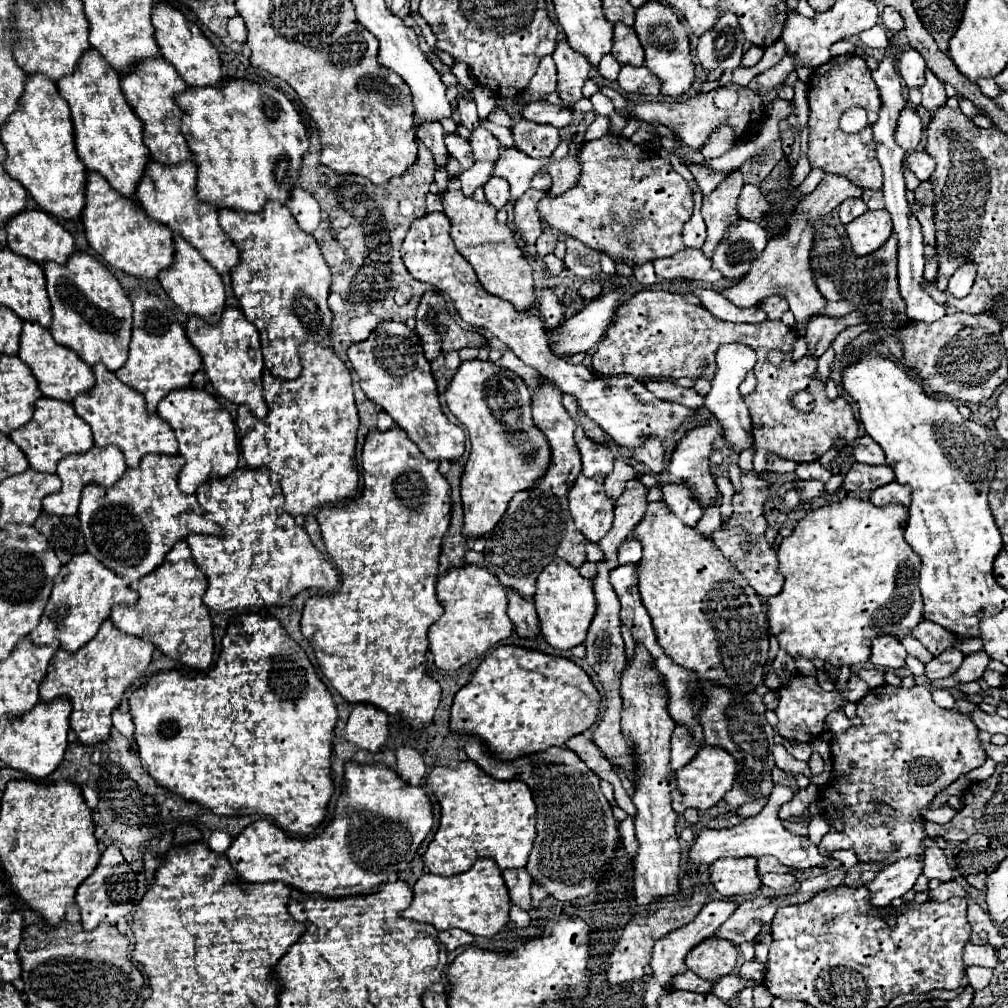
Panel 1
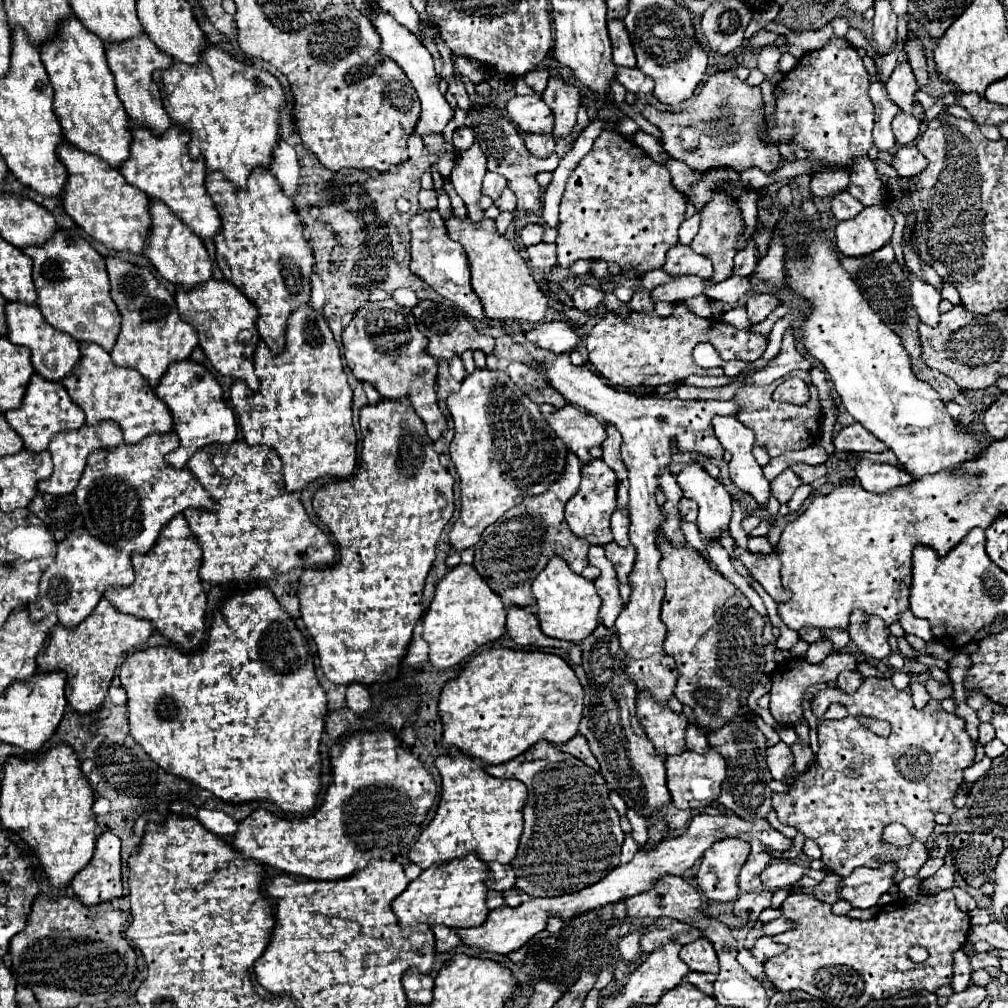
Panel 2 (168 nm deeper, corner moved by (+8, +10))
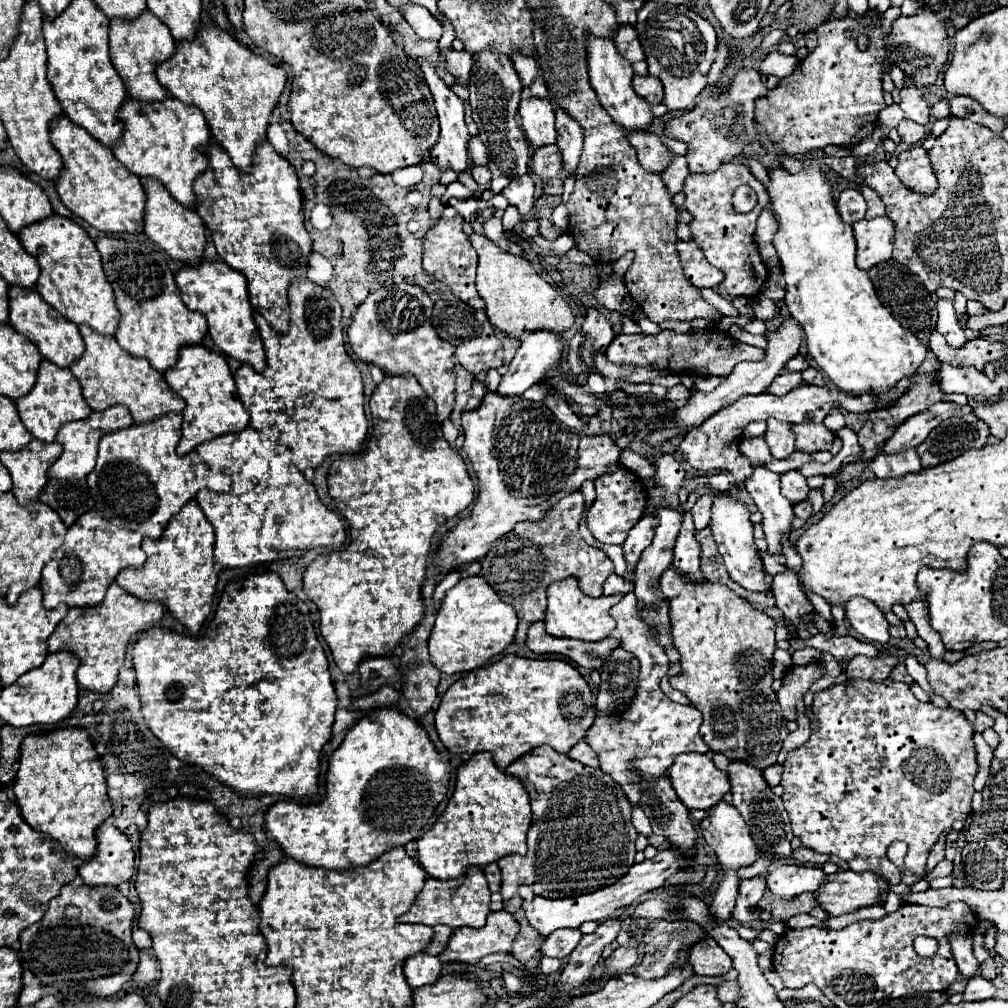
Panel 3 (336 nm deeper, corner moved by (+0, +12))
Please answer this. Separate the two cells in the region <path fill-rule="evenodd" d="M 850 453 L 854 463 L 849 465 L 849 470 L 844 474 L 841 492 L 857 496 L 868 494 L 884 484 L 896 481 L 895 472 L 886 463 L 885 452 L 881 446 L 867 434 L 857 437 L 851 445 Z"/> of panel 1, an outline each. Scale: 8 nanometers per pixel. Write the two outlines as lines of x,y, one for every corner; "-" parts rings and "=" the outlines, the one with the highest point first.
867,434
857,437
854,444
851,445
850,453
854,461
867,465
882,465
886,463
885,452
881,446
=
854,461
849,465
848,472
844,474
840,488
841,492
847,490
845,492
847,495
870,495
870,492
893,481
896,481
895,472
887,463
873,466

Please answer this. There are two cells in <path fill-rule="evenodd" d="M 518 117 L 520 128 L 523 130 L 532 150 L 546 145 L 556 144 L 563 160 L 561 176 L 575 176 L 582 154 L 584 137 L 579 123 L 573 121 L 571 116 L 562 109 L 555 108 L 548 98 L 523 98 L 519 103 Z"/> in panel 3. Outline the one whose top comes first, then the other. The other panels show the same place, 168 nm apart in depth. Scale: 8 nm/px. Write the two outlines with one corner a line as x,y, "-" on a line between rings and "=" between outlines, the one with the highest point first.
523,98
519,103
518,117
532,150
556,144
556,111
548,98
=
562,109
556,111
556,145
563,160
561,176
575,176
582,154
584,137
579,123
573,121
571,116

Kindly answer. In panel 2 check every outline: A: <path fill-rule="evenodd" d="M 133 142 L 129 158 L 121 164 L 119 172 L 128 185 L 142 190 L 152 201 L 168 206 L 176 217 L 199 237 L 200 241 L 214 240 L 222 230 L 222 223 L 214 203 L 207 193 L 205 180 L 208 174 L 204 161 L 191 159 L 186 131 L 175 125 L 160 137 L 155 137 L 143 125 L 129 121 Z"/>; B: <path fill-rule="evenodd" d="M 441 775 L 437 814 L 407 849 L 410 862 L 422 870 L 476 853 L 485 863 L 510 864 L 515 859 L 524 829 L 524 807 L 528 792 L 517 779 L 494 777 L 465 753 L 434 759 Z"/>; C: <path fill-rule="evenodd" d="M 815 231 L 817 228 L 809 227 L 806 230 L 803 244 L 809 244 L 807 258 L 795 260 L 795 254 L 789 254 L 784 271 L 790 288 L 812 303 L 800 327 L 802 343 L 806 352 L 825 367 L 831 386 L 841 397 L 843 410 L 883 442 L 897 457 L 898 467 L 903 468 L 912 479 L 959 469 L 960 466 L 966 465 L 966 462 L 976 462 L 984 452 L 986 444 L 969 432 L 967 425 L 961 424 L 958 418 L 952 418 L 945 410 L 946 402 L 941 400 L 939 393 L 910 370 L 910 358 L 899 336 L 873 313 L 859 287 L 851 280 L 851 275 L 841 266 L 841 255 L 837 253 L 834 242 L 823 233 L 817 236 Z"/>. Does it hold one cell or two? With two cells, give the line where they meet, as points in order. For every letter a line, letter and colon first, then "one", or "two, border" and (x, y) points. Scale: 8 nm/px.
A: one
B: one
C: one

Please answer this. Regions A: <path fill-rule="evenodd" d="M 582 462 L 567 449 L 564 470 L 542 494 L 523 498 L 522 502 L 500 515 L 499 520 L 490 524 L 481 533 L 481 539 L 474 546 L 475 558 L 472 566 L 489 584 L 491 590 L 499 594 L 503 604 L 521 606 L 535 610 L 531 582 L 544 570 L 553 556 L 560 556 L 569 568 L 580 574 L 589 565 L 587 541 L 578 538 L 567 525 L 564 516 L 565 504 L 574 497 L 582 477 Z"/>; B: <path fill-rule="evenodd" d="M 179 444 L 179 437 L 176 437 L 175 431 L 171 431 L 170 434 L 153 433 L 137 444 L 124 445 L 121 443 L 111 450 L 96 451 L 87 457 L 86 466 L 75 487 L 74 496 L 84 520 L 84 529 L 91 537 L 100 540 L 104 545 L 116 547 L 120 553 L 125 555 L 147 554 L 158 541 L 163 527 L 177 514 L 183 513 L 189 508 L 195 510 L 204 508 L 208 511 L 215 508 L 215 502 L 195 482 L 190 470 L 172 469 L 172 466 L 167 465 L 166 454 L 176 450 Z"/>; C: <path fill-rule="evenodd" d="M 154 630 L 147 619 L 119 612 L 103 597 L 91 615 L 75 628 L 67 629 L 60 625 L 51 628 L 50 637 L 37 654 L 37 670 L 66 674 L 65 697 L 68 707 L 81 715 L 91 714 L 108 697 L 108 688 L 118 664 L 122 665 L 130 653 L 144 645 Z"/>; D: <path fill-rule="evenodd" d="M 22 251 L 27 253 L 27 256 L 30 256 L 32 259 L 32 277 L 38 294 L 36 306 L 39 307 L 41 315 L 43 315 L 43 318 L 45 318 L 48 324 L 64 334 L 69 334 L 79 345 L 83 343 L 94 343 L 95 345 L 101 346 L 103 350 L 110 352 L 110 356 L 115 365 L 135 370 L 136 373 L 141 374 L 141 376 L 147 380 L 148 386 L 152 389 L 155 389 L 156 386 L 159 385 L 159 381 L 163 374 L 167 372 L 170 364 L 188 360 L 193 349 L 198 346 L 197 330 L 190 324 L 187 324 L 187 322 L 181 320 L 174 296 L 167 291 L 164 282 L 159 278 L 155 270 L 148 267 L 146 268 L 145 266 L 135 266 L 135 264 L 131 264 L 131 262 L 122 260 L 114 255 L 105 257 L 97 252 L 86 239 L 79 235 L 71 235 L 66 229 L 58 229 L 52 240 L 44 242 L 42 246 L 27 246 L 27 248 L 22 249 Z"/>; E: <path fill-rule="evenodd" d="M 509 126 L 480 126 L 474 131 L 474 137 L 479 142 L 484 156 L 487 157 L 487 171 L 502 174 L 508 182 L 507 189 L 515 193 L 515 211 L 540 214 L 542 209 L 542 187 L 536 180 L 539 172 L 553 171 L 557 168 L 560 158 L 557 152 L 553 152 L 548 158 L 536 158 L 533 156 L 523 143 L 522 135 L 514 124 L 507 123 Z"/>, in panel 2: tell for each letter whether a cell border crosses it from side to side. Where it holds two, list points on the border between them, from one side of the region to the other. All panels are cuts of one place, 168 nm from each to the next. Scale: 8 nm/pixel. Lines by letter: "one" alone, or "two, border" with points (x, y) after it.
A: one
B: one
C: one
D: two, border (106, 257), (105, 266), (110, 285), (109, 295), (120, 314), (120, 328), (110, 352)
E: one

